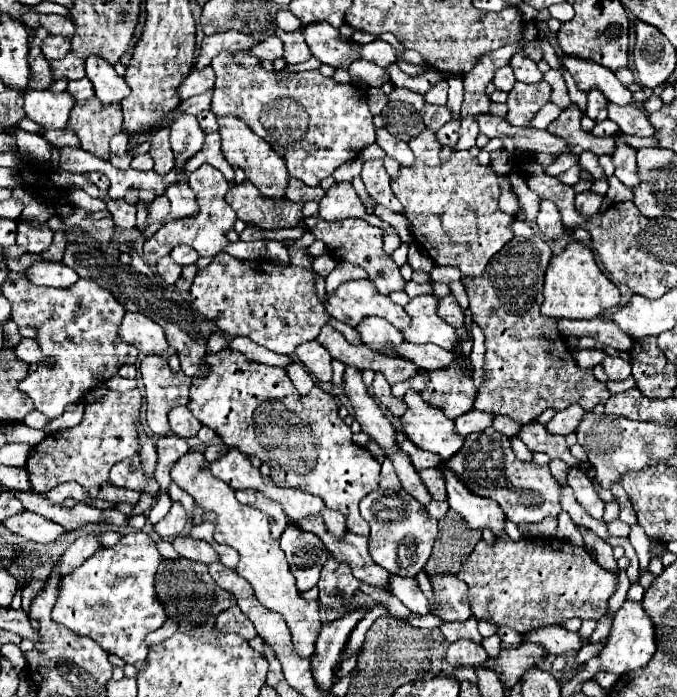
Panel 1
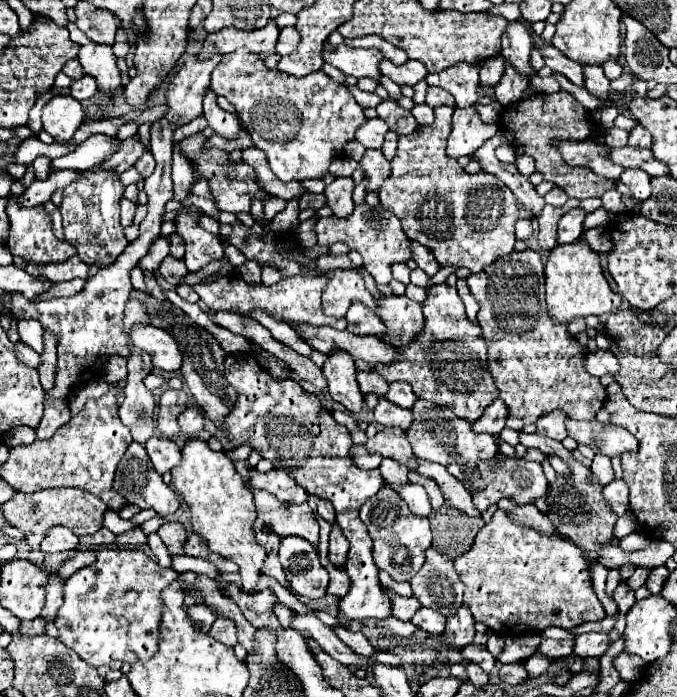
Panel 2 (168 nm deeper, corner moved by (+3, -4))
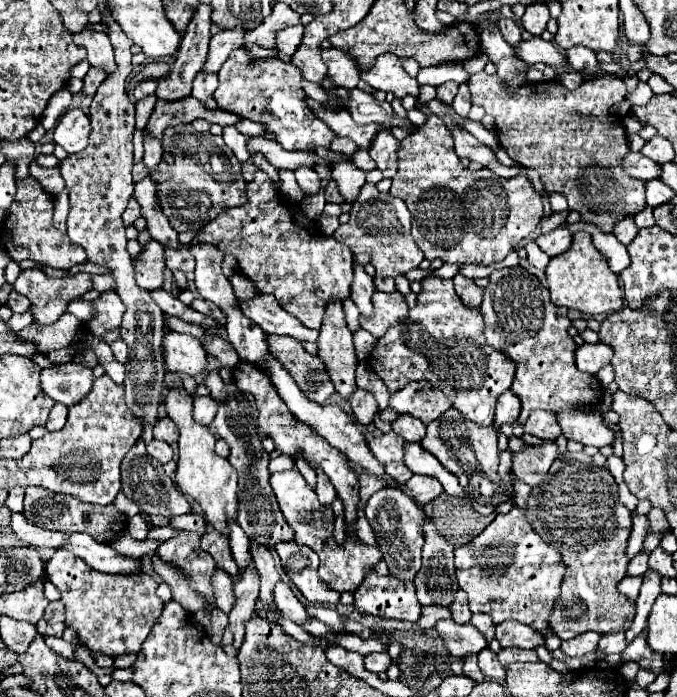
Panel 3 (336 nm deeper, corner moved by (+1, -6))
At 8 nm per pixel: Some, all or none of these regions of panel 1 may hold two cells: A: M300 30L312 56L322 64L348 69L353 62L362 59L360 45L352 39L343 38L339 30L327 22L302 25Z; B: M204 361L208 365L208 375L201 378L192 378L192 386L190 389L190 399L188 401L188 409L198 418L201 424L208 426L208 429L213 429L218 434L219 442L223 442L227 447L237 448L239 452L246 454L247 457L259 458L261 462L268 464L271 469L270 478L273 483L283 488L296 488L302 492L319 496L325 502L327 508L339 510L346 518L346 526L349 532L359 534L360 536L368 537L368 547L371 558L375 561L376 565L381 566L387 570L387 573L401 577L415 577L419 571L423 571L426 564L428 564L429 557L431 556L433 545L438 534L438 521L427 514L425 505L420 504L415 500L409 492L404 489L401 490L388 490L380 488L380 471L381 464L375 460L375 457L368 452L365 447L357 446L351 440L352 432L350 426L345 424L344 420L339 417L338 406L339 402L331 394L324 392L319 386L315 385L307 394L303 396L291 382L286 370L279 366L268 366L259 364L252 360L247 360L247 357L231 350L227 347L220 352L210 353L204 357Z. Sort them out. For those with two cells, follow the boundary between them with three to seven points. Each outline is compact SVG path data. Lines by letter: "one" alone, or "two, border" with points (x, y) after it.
A: one
B: two, border (379, 487), (372, 490), (359, 503), (359, 515), (369, 527), (368, 536)

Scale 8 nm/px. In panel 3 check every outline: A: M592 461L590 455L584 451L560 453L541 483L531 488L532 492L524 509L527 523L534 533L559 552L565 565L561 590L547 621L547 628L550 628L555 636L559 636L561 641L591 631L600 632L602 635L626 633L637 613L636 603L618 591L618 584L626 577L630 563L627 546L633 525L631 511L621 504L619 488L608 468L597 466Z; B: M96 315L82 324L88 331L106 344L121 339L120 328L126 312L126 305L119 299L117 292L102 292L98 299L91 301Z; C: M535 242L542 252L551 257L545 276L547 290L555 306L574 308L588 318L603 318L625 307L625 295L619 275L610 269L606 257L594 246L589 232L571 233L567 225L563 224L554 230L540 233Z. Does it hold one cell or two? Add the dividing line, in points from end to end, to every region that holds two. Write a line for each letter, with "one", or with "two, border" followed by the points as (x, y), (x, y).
A: one
B: one
C: two, border (573, 233), (569, 247), (563, 253), (551, 257)

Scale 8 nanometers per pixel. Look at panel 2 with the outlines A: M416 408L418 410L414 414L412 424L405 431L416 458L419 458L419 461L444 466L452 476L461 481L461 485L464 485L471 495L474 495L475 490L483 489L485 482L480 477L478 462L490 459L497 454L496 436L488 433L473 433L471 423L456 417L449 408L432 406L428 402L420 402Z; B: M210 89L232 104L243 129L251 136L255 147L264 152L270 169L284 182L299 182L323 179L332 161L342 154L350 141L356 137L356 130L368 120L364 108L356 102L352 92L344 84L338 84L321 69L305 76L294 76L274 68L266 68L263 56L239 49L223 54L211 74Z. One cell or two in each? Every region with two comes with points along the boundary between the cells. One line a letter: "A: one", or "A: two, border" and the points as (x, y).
A: one
B: one

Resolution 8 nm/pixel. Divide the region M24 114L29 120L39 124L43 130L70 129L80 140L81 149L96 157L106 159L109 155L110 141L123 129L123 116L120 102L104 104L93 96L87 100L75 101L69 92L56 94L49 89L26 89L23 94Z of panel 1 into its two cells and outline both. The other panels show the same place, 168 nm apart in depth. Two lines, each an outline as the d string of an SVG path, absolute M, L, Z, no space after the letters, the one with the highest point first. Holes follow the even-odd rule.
M26 89L23 94L24 114L39 124L43 130L65 129L71 109L76 103L69 92L56 94L49 89Z
M96 96L76 101L66 127L78 137L81 149L106 159L110 151L111 138L123 129L121 104L104 104Z

